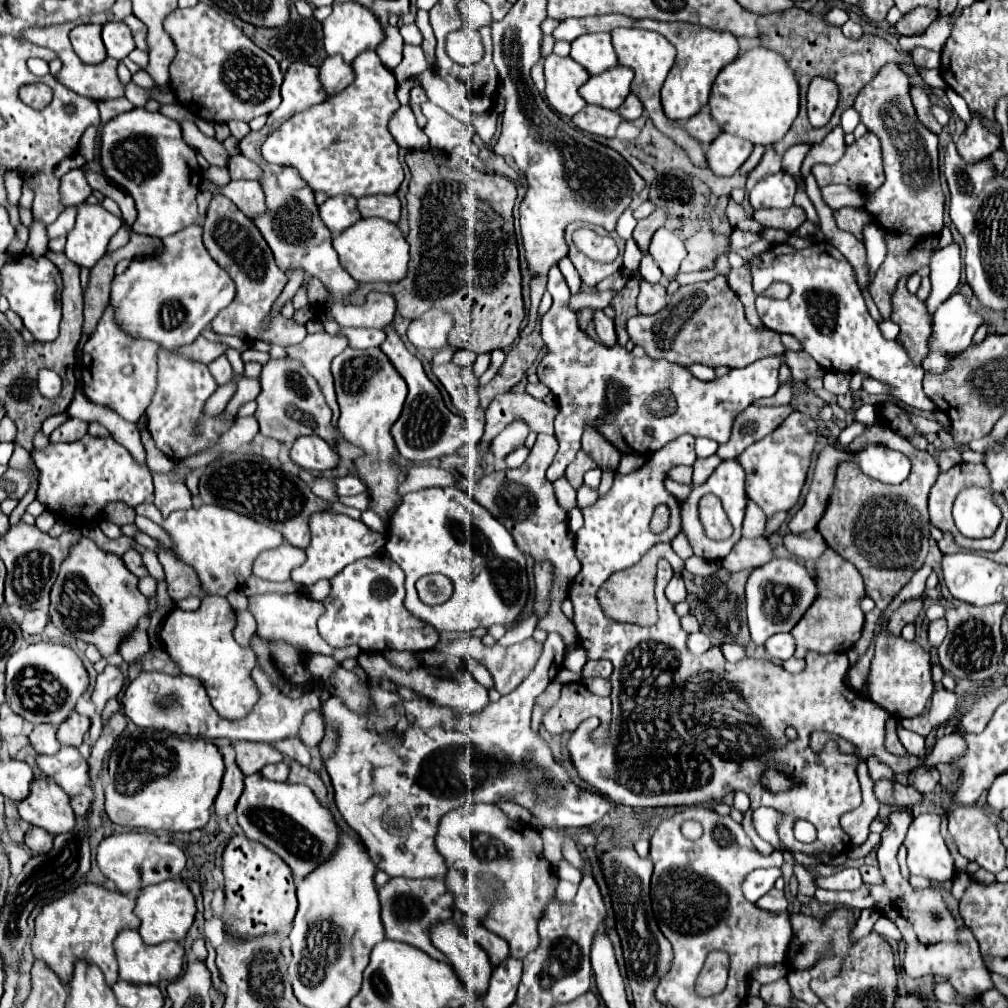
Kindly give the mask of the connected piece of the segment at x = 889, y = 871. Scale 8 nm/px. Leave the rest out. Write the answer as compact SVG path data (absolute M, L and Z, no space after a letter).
M896 811L890 815L890 821L882 833L882 841L878 847L878 869L884 877L884 883L870 885L864 883L856 891L816 891L816 899L820 903L846 907L846 909L876 909L884 917L896 923L904 941L904 973L908 977L924 977L924 975L940 975L948 979L954 989L964 997L978 997L980 993L992 989L990 971L984 967L978 951L978 941L972 931L954 919L950 909L946 907L940 889L914 889L900 873L900 865L896 861L896 853L904 843L908 825L912 817L904 811Z

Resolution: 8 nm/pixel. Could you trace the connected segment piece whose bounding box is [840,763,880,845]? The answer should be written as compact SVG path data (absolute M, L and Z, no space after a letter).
M860 763L858 765L858 779L860 779L860 785L862 785L862 795L864 795L864 801L862 805L852 811L852 813L844 813L840 817L840 825L842 829L850 835L850 841L852 845L862 845L870 833L870 823L876 819L878 815L878 803L876 803L876 797L874 797L874 783L872 779L868 777L868 767L866 763Z

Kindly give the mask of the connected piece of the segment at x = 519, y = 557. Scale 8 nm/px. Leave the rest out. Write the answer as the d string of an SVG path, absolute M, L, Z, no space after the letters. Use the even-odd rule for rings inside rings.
M432 487L432 489L406 493L402 497L400 507L392 515L386 551L406 573L404 607L416 619L434 627L438 633L444 633L444 631L470 633L478 627L488 629L492 625L502 625L508 629L522 615L522 609L528 601L530 587L528 587L528 575L526 575L526 555L516 547L512 535L500 521L496 521L480 503L476 503L472 495L456 487L446 487L446 489ZM426 573L448 575L448 579L454 583L454 595L450 597L450 601L430 607L418 599L414 583Z

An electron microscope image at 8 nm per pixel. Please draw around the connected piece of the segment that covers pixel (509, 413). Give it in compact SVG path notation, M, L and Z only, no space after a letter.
M516 391L500 393L486 409L486 429L482 437L482 447L486 449L490 441L514 421L526 423L532 433L554 435L556 415L558 407L550 407L528 393L516 393Z

